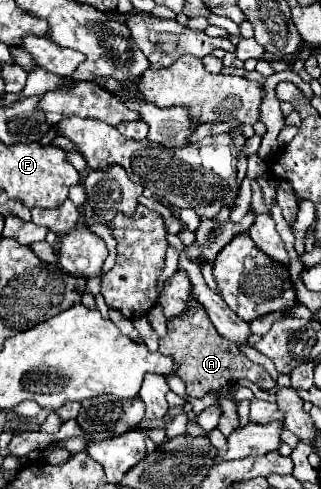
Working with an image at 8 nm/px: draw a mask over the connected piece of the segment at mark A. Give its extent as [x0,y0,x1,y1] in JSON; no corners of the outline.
[159,293,275,399]

